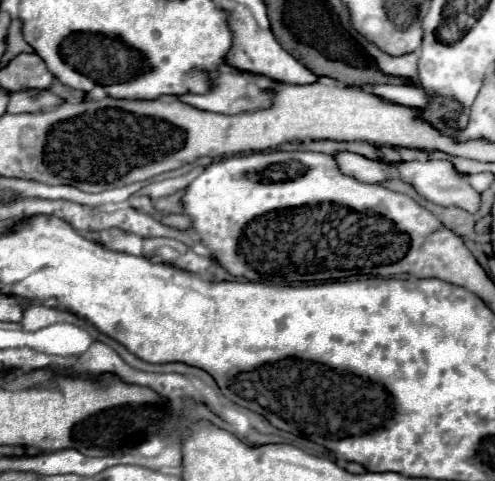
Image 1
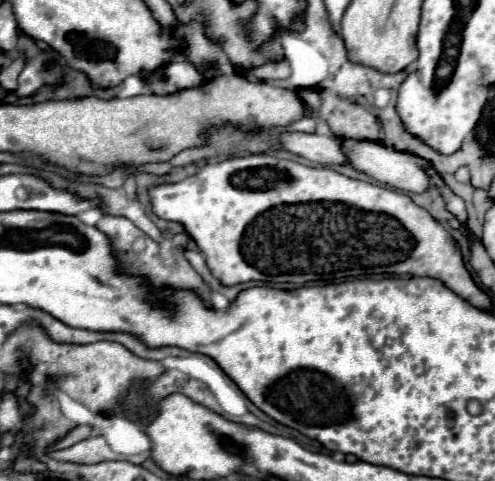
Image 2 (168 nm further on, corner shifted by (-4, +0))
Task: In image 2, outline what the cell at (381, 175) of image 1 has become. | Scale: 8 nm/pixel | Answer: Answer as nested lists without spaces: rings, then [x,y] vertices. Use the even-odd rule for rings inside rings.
[[[279,133],[277,141],[285,151],[297,153],[313,163],[347,163],[345,155],[341,153],[339,143],[331,135],[317,135],[317,133]]]

